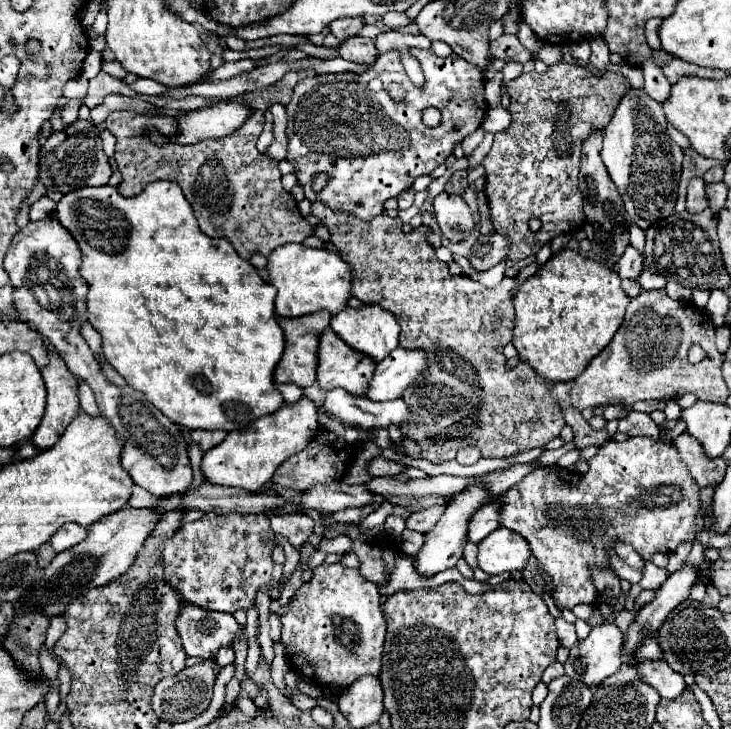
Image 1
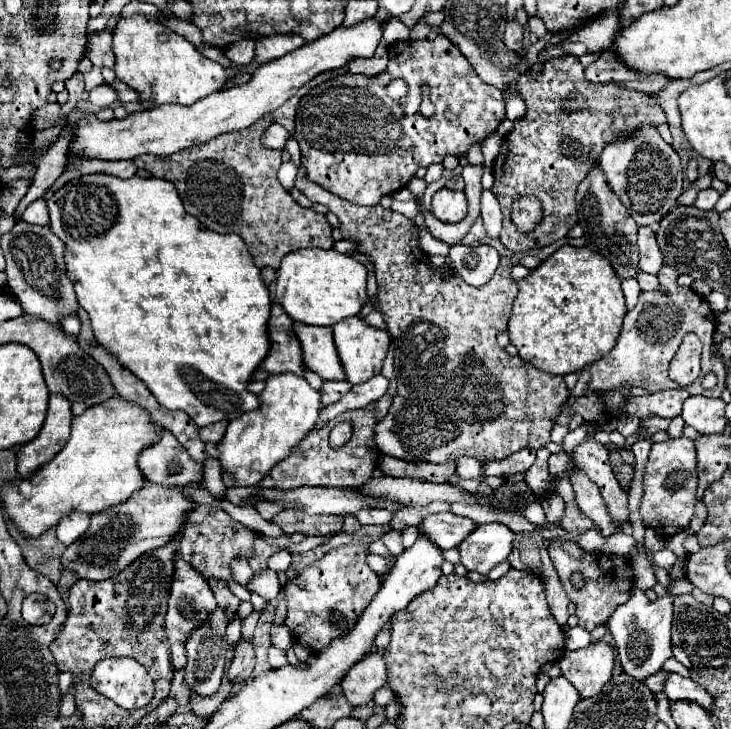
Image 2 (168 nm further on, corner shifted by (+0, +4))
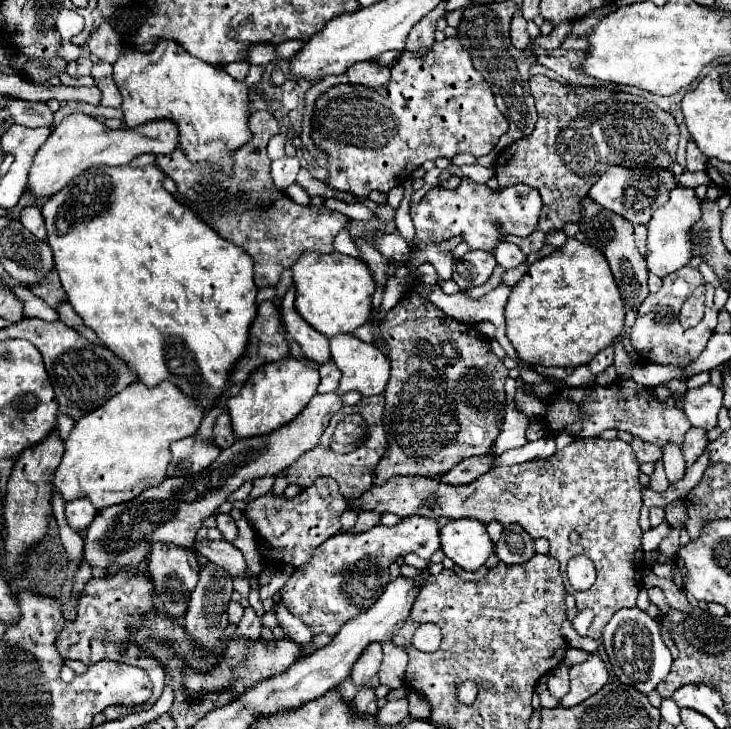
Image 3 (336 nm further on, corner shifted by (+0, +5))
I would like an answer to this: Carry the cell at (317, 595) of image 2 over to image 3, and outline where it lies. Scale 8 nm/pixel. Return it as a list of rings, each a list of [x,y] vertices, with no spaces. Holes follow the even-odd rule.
[[[422,515],[402,517],[392,527],[376,525],[364,533],[338,533],[324,541],[306,565],[294,571],[294,575],[282,587],[282,603],[294,617],[302,619],[312,629],[312,633],[334,635],[340,625],[374,605],[390,581],[390,563],[406,553],[416,553],[428,561],[438,549],[438,519]]]

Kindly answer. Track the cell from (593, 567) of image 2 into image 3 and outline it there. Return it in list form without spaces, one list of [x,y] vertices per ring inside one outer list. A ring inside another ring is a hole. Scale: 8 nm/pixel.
[[[600,437],[594,439],[576,439],[572,445],[568,445],[564,451],[556,451],[554,455],[538,461],[528,461],[512,467],[496,467],[484,473],[480,479],[468,483],[468,485],[442,485],[432,479],[412,477],[412,475],[398,475],[388,479],[384,485],[372,485],[368,491],[364,491],[356,499],[348,499],[348,511],[360,513],[360,511],[374,511],[374,513],[394,513],[398,517],[408,515],[424,515],[424,517],[450,517],[450,519],[478,519],[482,523],[500,521],[504,527],[510,523],[520,523],[530,537],[538,539],[544,537],[550,541],[550,555],[560,561],[560,573],[566,575],[566,563],[568,559],[576,555],[586,555],[592,559],[596,567],[596,583],[584,591],[578,593],[570,587],[570,583],[564,579],[566,591],[574,595],[578,611],[592,609],[594,621],[588,627],[588,637],[600,639],[606,623],[614,615],[614,611],[622,607],[634,607],[636,597],[640,591],[642,571],[644,571],[644,551],[640,545],[642,531],[638,525],[642,509],[642,497],[640,497],[640,481],[638,481],[638,459],[630,447],[630,443],[624,443],[620,439],[604,441]],[[576,531],[580,535],[578,543],[572,545],[568,535]]]

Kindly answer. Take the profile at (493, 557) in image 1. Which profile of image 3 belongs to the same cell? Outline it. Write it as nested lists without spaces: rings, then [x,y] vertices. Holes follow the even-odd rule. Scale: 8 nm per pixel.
[[[478,519],[450,521],[442,527],[440,543],[444,555],[466,571],[478,571],[496,551],[486,525],[482,525]]]

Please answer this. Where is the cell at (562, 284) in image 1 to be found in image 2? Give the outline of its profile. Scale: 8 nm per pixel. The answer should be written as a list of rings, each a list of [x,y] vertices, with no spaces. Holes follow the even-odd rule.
[[[566,244],[538,268],[534,268],[526,278],[522,278],[518,282],[518,288],[520,292],[512,306],[508,332],[510,342],[518,348],[518,354],[524,362],[542,372],[564,376],[570,372],[580,372],[614,348],[614,342],[622,328],[622,318],[626,314],[626,304],[614,268],[600,254],[594,254],[588,248],[574,248]]]

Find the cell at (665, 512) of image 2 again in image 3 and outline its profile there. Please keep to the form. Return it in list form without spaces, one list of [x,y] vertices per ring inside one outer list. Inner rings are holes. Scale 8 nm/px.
[[[690,429],[682,441],[682,455],[684,455],[684,461],[686,465],[692,465],[696,463],[696,459],[704,453],[706,449],[706,431],[704,429]]]

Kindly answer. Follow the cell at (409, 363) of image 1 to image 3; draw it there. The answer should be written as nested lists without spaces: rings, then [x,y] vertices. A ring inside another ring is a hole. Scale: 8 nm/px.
[[[350,391],[344,395],[324,393],[316,395],[310,401],[308,409],[302,411],[302,417],[284,425],[284,429],[276,429],[266,437],[252,437],[250,441],[236,441],[232,447],[222,449],[214,465],[208,465],[204,473],[188,475],[188,477],[166,477],[160,485],[144,489],[136,499],[124,501],[122,505],[112,505],[94,517],[84,537],[84,559],[90,567],[104,569],[110,573],[118,567],[130,567],[142,563],[154,543],[174,543],[178,547],[188,547],[194,551],[194,539],[202,521],[228,499],[232,491],[236,491],[246,479],[258,479],[264,475],[278,475],[286,465],[292,465],[302,453],[310,451],[330,417],[342,409],[342,405],[356,405],[362,399],[358,391]]]

